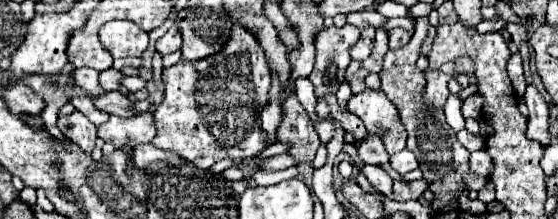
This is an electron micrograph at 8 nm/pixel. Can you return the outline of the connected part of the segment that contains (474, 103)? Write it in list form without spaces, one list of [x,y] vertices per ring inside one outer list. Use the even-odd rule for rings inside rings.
[[[478,94],[470,96],[464,100],[464,106],[462,106],[462,114],[464,118],[482,118],[482,98],[478,98]]]

